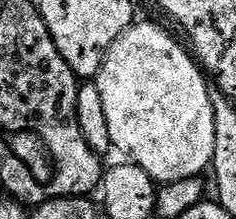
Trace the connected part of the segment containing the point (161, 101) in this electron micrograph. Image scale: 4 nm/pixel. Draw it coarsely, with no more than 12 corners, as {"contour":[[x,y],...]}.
{"contour":[[162,26],[94,77],[111,148],[161,186],[216,155],[213,90]]}

